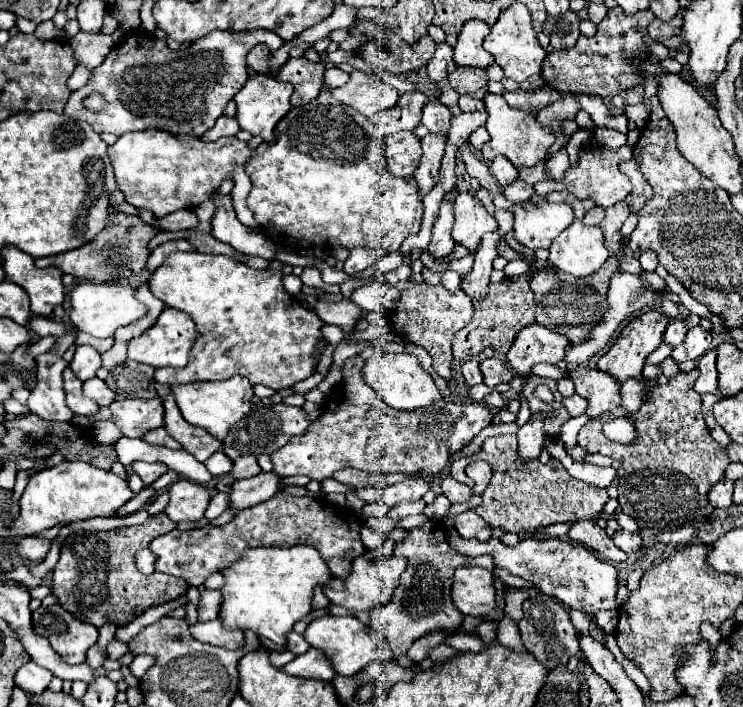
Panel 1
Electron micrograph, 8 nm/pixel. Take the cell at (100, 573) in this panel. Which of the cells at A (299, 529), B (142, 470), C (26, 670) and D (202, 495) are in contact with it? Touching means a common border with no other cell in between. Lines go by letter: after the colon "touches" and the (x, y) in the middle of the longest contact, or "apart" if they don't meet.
A: touches (173, 576)
B: apart
C: apart
D: touches (170, 518)

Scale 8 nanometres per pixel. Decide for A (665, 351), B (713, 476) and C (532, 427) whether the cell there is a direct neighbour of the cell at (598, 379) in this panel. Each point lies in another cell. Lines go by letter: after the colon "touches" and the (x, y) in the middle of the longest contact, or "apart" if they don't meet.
A: apart
B: touches (605, 413)
C: apart

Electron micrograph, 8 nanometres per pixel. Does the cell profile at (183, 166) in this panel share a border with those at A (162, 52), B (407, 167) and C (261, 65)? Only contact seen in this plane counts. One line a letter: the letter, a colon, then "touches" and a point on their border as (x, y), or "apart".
A: touches (161, 129)
B: apart
C: apart

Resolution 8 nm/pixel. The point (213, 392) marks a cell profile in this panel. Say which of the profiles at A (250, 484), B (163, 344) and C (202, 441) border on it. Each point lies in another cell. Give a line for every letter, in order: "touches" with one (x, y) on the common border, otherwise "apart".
A: apart
B: apart
C: touches (192, 423)

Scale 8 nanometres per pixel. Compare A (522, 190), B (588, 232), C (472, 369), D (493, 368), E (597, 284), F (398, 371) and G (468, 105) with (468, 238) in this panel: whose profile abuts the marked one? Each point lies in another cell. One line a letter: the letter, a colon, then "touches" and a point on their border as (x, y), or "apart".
A: apart
B: apart
C: apart
D: apart
E: apart
F: apart
G: apart

